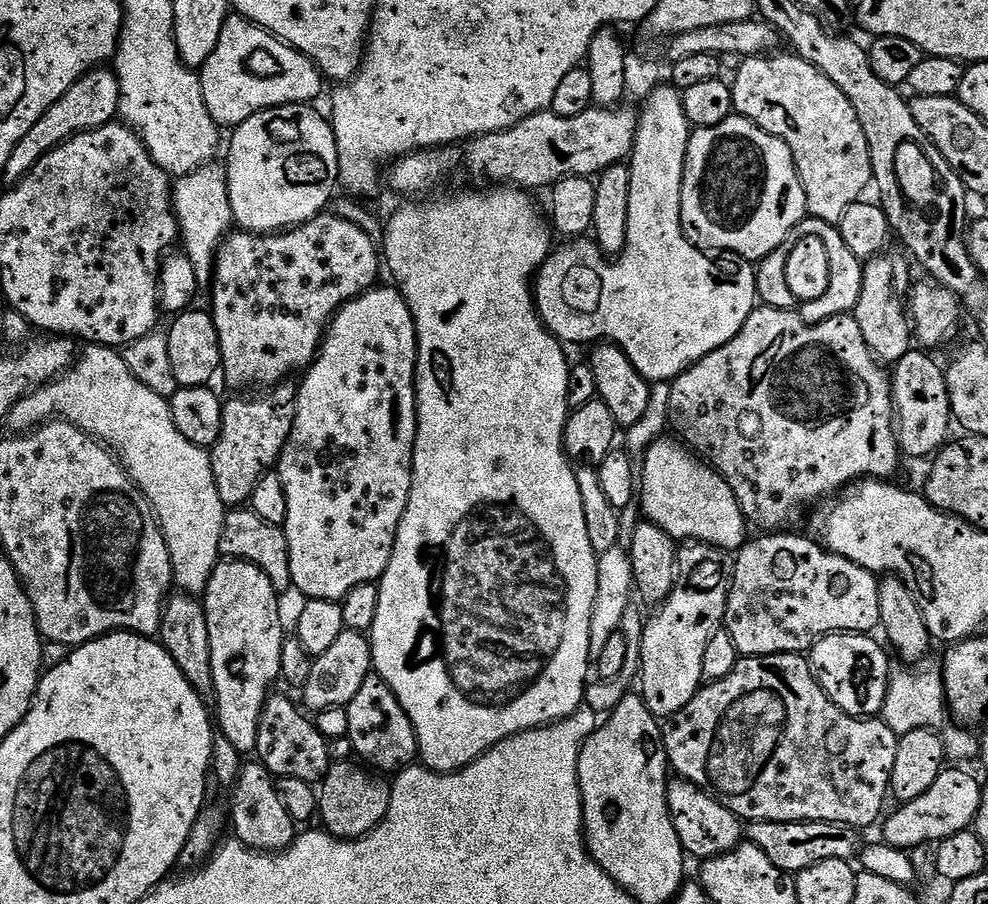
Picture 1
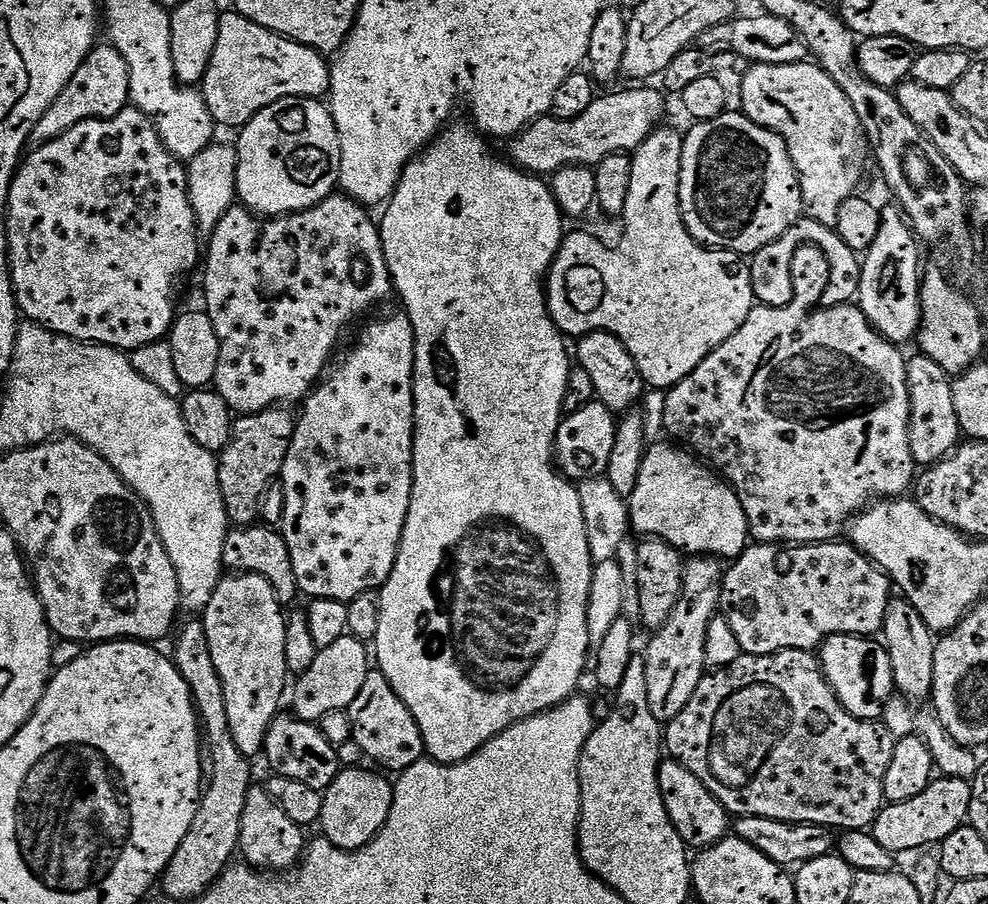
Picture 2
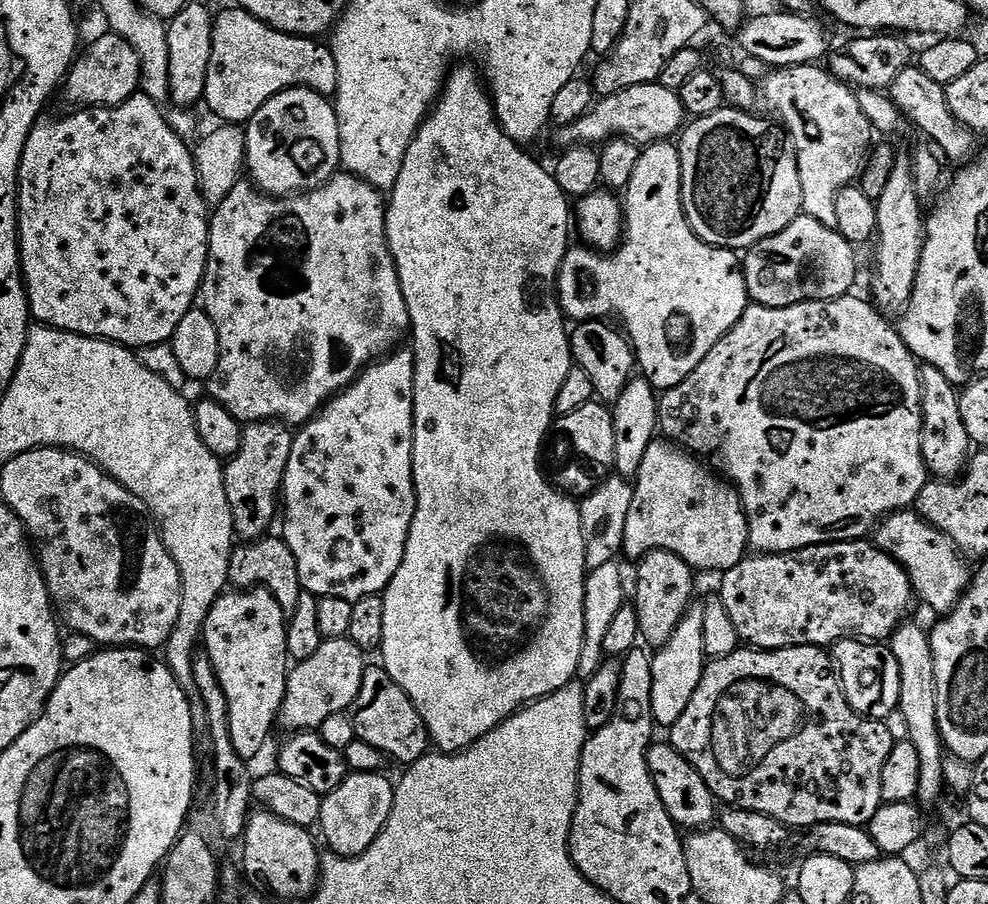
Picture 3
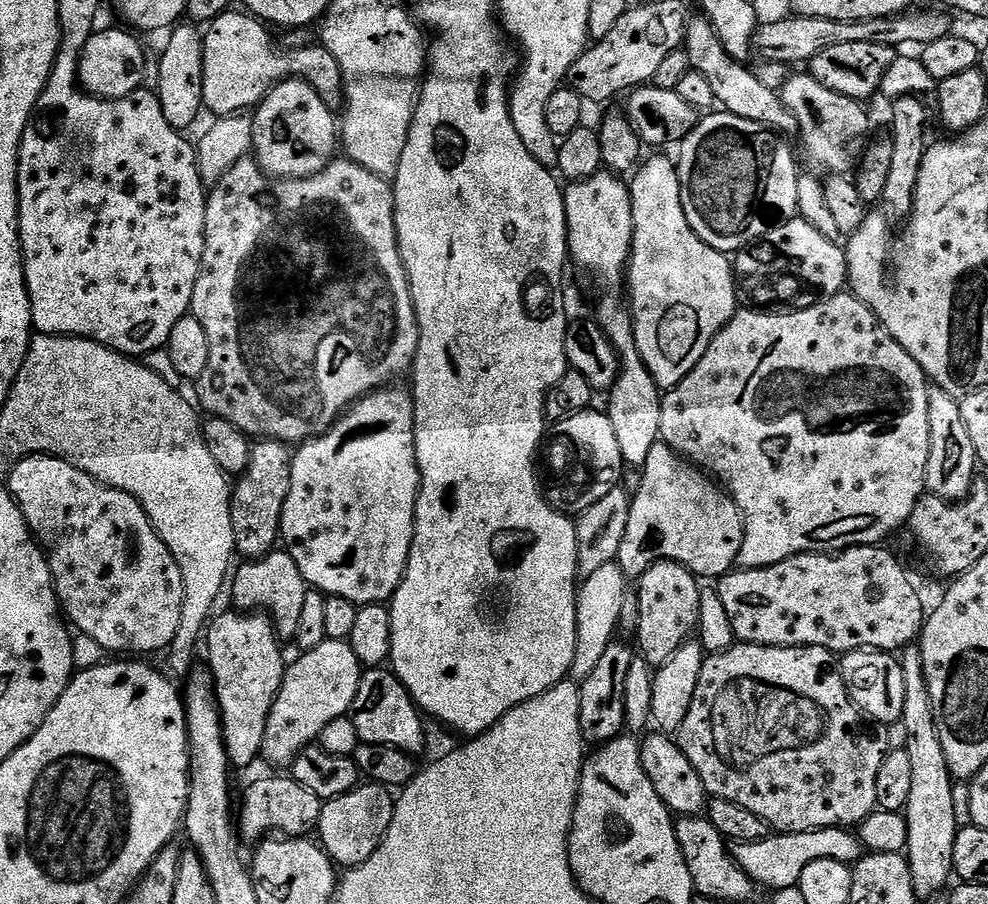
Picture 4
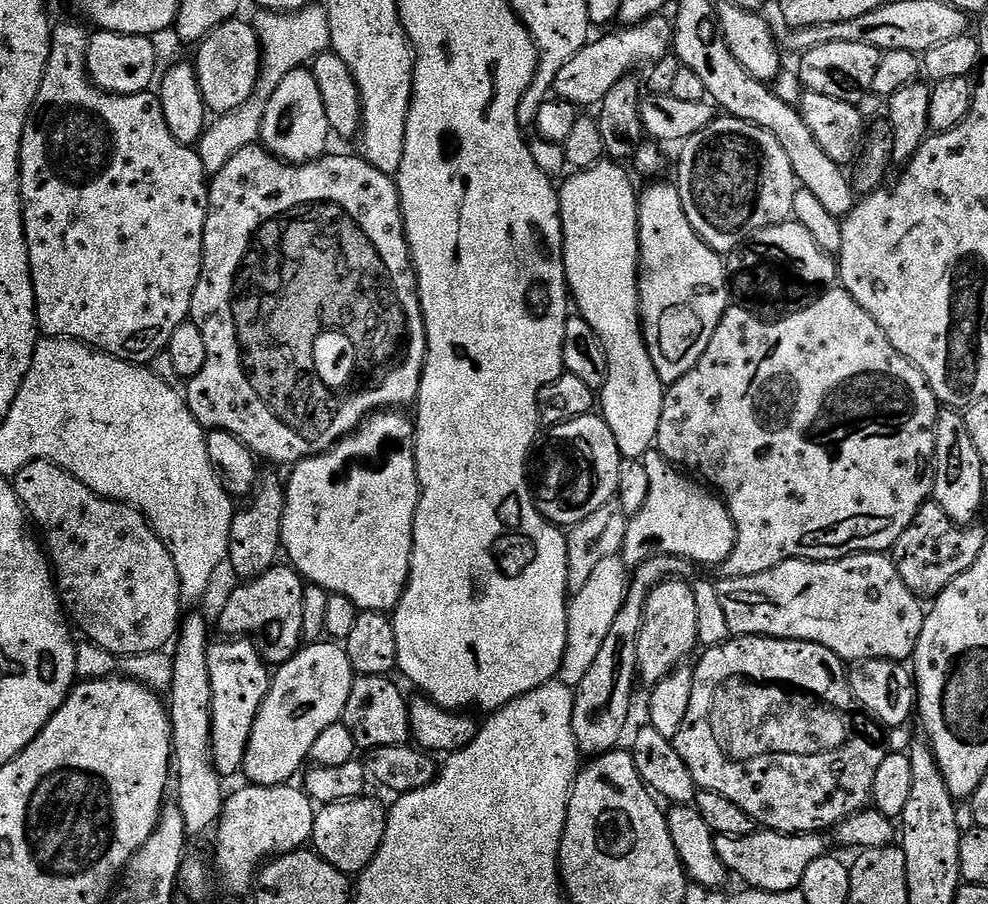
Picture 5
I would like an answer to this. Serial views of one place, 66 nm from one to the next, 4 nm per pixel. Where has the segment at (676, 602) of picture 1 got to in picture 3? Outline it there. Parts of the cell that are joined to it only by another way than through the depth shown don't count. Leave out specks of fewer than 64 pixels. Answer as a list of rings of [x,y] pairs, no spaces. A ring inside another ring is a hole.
[[[703,607],[689,608],[682,622],[678,622],[674,634],[670,634],[670,642],[655,649],[652,656],[652,718],[659,727],[661,724],[664,730],[671,729],[672,724],[682,718],[686,706],[690,706],[690,698],[694,698],[694,690],[698,690],[698,682],[702,682],[706,663],[706,645],[702,639],[703,613]]]

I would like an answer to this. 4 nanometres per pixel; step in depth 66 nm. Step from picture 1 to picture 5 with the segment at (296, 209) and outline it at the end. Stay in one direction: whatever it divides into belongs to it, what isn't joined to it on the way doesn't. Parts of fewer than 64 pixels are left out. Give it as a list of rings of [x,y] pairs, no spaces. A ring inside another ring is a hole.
[[[307,67],[296,68],[286,74],[282,82],[278,82],[278,90],[274,90],[266,106],[260,131],[263,147],[279,160],[287,160],[290,164],[308,164],[329,151],[328,136],[330,129],[326,106],[322,102],[322,90],[318,90],[316,75]]]

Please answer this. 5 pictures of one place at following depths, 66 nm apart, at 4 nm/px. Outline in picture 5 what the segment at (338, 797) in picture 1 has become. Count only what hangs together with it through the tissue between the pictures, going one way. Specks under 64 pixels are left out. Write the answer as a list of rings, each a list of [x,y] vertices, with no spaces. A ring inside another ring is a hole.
[[[347,800],[341,804],[323,805],[316,813],[311,847],[337,870],[359,874],[378,854],[388,825],[388,808],[380,800]]]

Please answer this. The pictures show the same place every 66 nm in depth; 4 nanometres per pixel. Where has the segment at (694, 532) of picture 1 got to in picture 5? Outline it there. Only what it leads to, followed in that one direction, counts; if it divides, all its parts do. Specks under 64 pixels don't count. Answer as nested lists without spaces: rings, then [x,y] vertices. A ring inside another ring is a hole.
[[[659,449],[648,451],[643,463],[648,474],[648,497],[641,510],[631,515],[628,521],[620,555],[624,564],[630,570],[635,570],[656,556],[676,556],[698,566],[719,566],[727,561],[736,545],[737,528],[723,499],[680,473],[661,455]]]

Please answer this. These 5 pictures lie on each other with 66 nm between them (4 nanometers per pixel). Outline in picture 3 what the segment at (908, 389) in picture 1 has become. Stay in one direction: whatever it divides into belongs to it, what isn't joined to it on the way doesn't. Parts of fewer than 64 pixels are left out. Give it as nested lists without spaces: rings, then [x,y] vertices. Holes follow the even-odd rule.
[[[923,365],[920,369],[920,386],[922,388],[922,458],[933,477],[950,480],[964,471],[970,455],[970,441],[966,426],[962,422],[960,409],[960,392],[957,385],[943,377],[934,366]]]

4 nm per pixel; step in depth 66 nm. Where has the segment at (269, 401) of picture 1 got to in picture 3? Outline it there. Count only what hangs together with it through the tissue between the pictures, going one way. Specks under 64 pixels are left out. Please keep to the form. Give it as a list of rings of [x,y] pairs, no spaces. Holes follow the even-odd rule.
[[[260,420],[247,425],[242,434],[242,444],[238,446],[238,454],[224,464],[226,502],[230,502],[232,531],[241,541],[261,539],[273,531],[272,523],[275,520],[277,523],[278,493],[284,487],[293,435],[289,425],[274,420]]]

